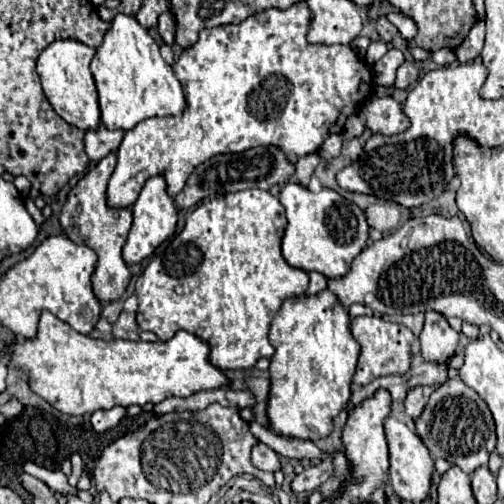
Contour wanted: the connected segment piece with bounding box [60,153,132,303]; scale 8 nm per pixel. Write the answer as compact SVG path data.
M110 153L102 161L98 161L68 193L68 199L62 207L60 215L60 227L68 235L70 241L88 245L96 255L96 267L92 273L92 291L96 293L96 299L100 303L112 303L118 301L130 281L128 267L122 259L122 247L126 243L130 225L132 225L132 213L130 209L110 209L106 205L106 185L116 167L116 155Z

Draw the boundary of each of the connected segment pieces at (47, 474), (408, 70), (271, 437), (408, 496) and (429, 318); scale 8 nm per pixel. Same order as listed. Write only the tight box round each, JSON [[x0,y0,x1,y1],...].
[[22,461,78,495],[394,61,420,89],[250,421,328,459],[384,417,434,503],[420,311,460,361]]

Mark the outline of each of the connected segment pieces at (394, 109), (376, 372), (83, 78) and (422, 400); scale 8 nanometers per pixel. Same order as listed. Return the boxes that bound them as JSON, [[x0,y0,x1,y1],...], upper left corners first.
[[362,97,410,135],[350,315,414,385],[38,39,100,129],[404,385,434,419]]

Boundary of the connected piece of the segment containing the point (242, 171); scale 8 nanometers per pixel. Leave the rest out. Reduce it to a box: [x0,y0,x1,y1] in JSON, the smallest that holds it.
[174,147,294,209]

